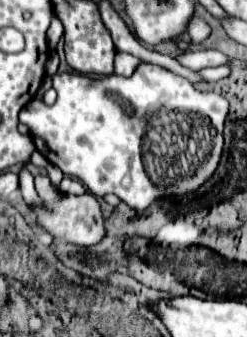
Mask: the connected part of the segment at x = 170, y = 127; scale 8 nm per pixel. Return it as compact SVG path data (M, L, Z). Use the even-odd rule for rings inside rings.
M139 62L131 78L109 78L109 88L87 86L81 74L53 74L53 88L57 90L57 102L47 106L39 100L31 100L19 114L19 122L29 128L29 134L37 150L47 156L63 174L79 178L91 194L103 198L107 194L119 196L127 206L135 210L147 210L155 200L171 196L195 194L217 170L223 154L223 128L229 114L229 102L213 92L199 92L189 80L171 70L153 64ZM107 92L117 92L135 106L135 116L127 118L121 108L105 98Z

